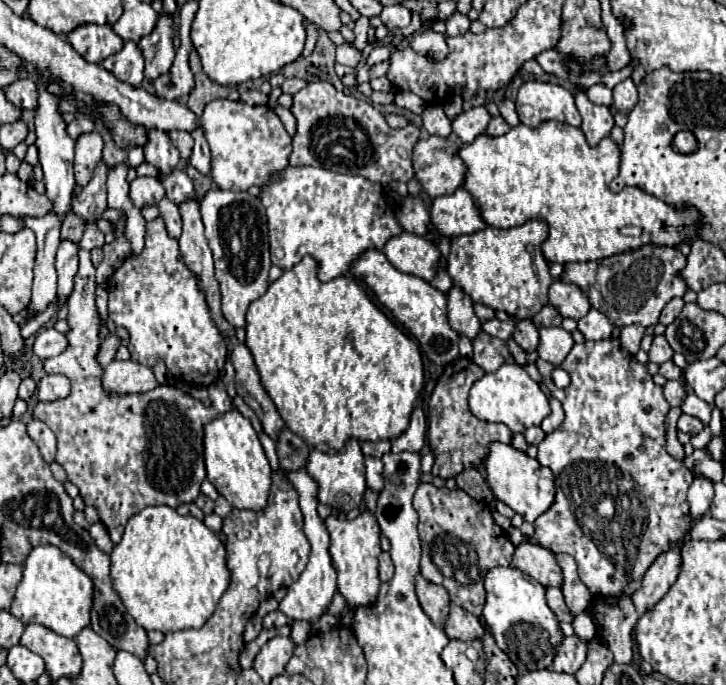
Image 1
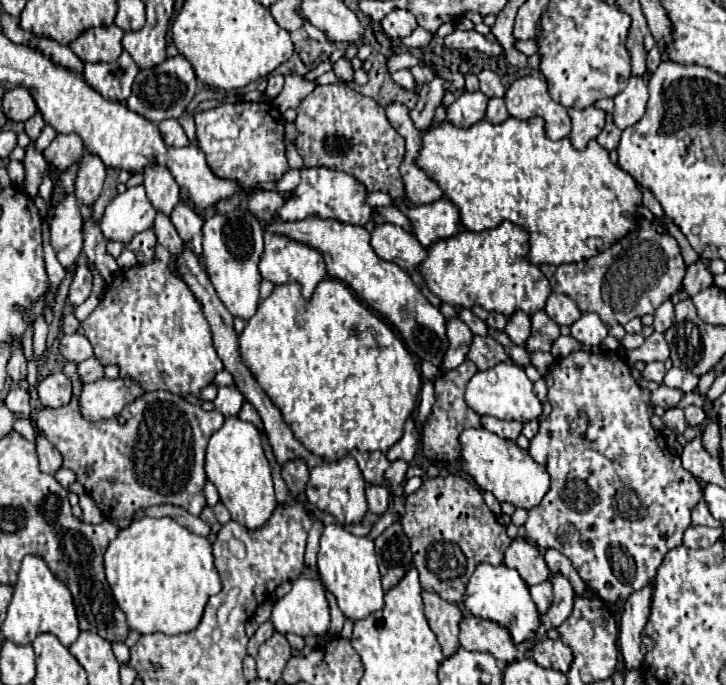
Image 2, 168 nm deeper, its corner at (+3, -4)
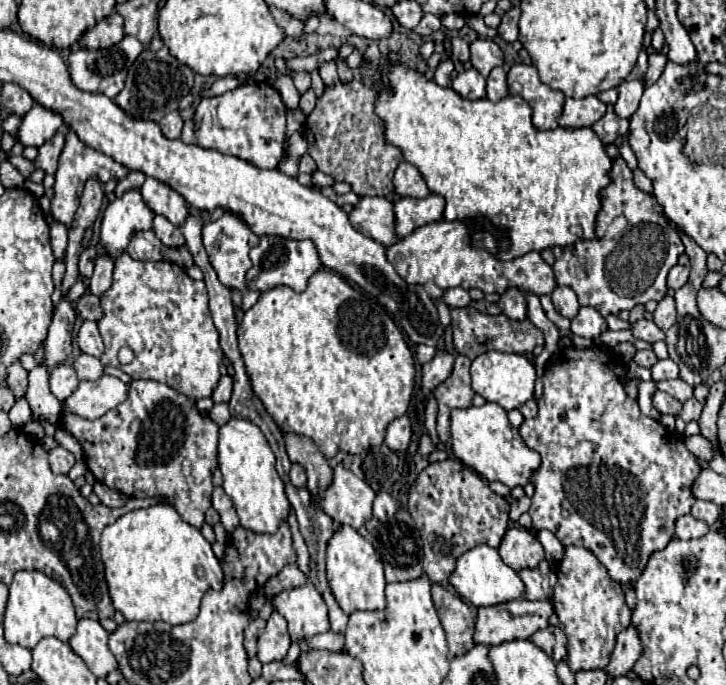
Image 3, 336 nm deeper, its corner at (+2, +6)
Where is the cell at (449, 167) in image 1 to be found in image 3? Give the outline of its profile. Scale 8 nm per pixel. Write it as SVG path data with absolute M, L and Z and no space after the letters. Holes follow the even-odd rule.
M400 162L394 178L392 178L392 184L394 184L394 192L398 196L410 196L410 198L426 198L430 194L422 174L418 172L416 166L408 164L408 162Z

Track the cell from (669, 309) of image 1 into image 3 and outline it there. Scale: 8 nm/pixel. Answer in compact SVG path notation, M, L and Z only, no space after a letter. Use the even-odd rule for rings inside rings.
M664 296L664 298L658 302L658 308L656 308L656 312L654 312L654 324L656 324L660 330L666 332L674 322L676 322L674 298L672 298L672 296Z

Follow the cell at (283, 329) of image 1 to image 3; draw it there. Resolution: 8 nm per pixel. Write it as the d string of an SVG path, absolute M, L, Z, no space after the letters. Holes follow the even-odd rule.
M318 270L300 294L286 286L262 292L238 324L238 348L254 394L282 434L300 434L316 442L330 460L342 448L348 454L380 446L386 426L404 416L414 392L414 356L382 304L352 288L340 274Z

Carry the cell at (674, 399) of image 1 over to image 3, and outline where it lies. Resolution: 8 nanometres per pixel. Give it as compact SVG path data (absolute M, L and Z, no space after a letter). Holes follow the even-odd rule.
M682 378L664 380L664 382L658 382L656 386L658 386L658 390L668 392L670 396L674 396L674 398L680 400L680 402L686 402L686 400L690 400L690 398L694 396L694 394L692 394L692 386L686 386L686 382L682 382Z

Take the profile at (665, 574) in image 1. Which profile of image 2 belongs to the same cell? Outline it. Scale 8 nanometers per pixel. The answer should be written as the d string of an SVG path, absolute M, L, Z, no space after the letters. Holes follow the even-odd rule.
M649 582L643 590L633 592L623 606L621 632L619 632L619 650L627 668L643 668L641 652L641 632L649 620L651 600L655 584Z

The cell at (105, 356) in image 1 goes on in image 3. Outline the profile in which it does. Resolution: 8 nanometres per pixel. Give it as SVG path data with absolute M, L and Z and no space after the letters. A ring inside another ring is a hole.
M82 354L74 360L74 368L78 372L80 380L98 380L104 374L104 366L98 358Z

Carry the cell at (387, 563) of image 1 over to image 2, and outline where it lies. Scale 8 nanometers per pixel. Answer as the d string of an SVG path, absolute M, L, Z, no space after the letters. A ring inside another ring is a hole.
M397 522L375 538L375 552L377 552L383 590L393 588L401 580L401 576L409 568L413 568L409 540Z

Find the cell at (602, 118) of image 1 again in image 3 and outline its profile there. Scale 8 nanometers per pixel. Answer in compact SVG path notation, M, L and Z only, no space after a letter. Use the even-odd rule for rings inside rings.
M586 96L586 98L566 98L562 114L558 118L560 126L570 126L570 128L582 128L582 126L592 126L596 120L600 120L606 112L606 104L600 102L596 96Z

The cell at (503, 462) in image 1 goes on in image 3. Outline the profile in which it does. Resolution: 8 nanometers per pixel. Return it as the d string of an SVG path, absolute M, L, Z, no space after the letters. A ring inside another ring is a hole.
M486 402L484 406L470 406L468 410L452 410L450 442L454 456L472 470L476 470L480 476L484 476L488 482L498 480L510 488L526 486L530 482L530 474L538 468L538 454L522 442L518 430L510 426L506 410L496 402Z

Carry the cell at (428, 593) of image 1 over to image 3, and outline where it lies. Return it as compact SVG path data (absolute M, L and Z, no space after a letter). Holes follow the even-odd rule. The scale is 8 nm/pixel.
M432 584L432 600L448 638L448 658L462 656L474 646L476 616L470 606L440 584Z

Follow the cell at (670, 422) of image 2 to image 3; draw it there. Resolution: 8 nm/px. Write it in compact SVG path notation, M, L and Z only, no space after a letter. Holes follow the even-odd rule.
M654 390L652 394L652 404L656 406L656 410L660 410L662 414L678 414L682 410L682 404L678 400L674 400L670 394L666 392L660 392L660 390Z

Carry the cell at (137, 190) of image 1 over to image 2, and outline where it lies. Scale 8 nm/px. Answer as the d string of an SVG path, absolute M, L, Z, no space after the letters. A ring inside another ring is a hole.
M143 186L127 188L115 196L101 218L101 230L107 240L129 242L135 234L153 226L157 210L149 202Z

